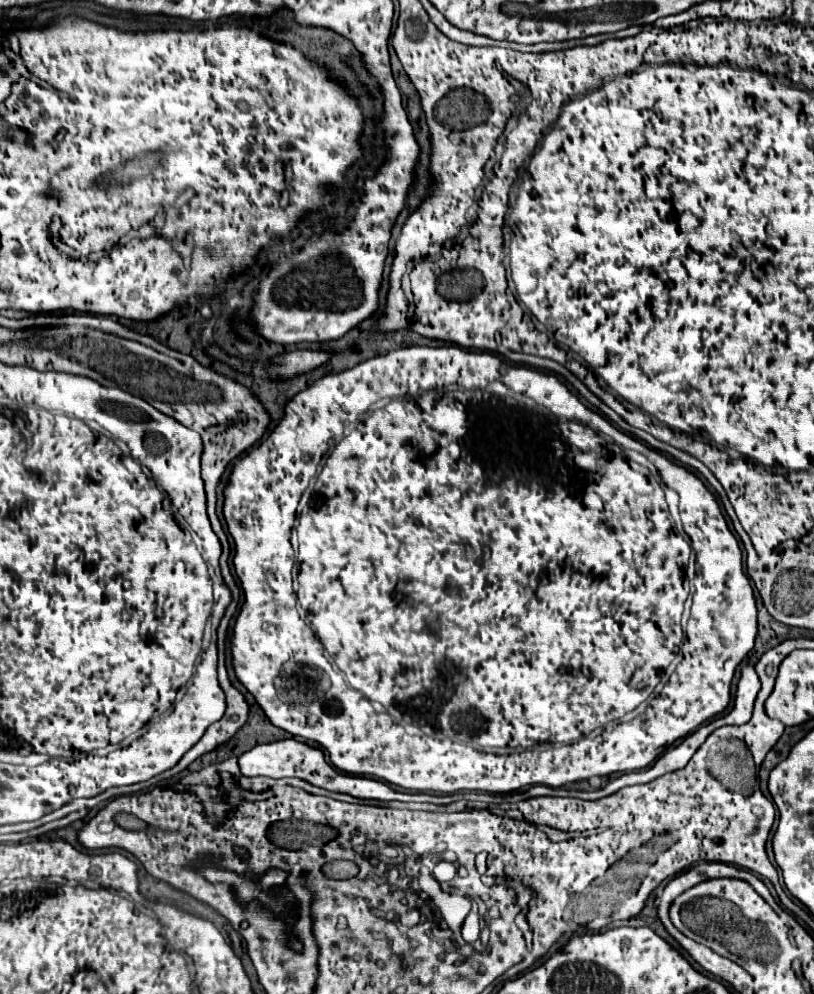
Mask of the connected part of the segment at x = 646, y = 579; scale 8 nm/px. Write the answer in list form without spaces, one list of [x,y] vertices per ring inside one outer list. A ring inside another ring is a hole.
[[[411,346],[411,348],[399,348],[399,350],[393,350],[393,352],[389,352],[389,354],[385,354],[385,356],[375,356],[375,358],[371,358],[371,360],[365,360],[365,362],[361,362],[361,364],[357,364],[357,366],[355,366],[355,368],[351,368],[351,370],[343,370],[343,372],[339,372],[339,374],[329,374],[329,376],[325,376],[325,378],[321,378],[321,380],[317,380],[317,382],[315,382],[315,384],[313,384],[313,386],[309,386],[309,388],[307,388],[307,390],[303,390],[303,392],[299,392],[299,394],[297,394],[297,396],[295,396],[295,398],[293,398],[293,400],[291,400],[291,402],[289,402],[289,404],[287,404],[287,406],[285,406],[285,416],[283,416],[283,420],[281,420],[281,422],[279,422],[279,424],[277,424],[277,428],[275,428],[275,430],[273,430],[273,432],[271,432],[271,434],[269,434],[269,438],[267,438],[267,440],[265,440],[265,442],[261,442],[261,444],[259,444],[259,446],[255,446],[255,448],[253,448],[253,450],[251,450],[251,452],[249,452],[249,454],[247,454],[247,456],[243,456],[243,458],[241,458],[241,460],[239,460],[239,462],[237,462],[237,464],[235,464],[235,468],[233,468],[233,472],[231,472],[231,484],[229,484],[229,486],[227,486],[227,488],[225,488],[225,506],[223,506],[223,516],[225,516],[225,520],[227,520],[227,530],[229,530],[229,534],[231,534],[231,536],[233,536],[233,540],[235,540],[235,558],[233,558],[233,564],[235,564],[235,572],[237,572],[237,576],[239,576],[239,580],[241,580],[241,586],[243,586],[243,594],[245,594],[245,602],[243,602],[243,608],[241,608],[241,612],[239,612],[239,616],[237,616],[237,620],[235,620],[235,628],[233,628],[233,638],[231,638],[231,652],[233,652],[233,668],[235,668],[235,674],[237,674],[237,678],[239,678],[239,680],[241,680],[241,684],[243,684],[243,686],[245,686],[245,688],[247,688],[247,690],[249,690],[249,692],[251,692],[251,694],[253,694],[253,696],[255,696],[255,700],[257,700],[257,704],[259,704],[259,706],[261,706],[261,708],[263,708],[263,712],[265,712],[265,714],[267,714],[267,718],[269,718],[269,720],[271,720],[271,722],[273,722],[273,724],[275,724],[275,726],[277,726],[277,728],[283,728],[283,730],[287,730],[287,732],[289,732],[289,734],[293,734],[293,736],[301,736],[301,738],[307,738],[307,740],[315,740],[315,742],[317,742],[317,744],[321,744],[321,746],[323,746],[323,750],[325,750],[325,752],[327,752],[327,754],[329,754],[329,756],[331,756],[331,762],[333,762],[333,764],[335,764],[335,766],[337,766],[337,768],[339,768],[339,770],[341,770],[341,772],[349,772],[349,774],[361,774],[361,776],[373,776],[373,778],[379,778],[379,780],[385,780],[385,782],[391,782],[391,784],[395,784],[395,786],[399,786],[399,788],[405,788],[405,790],[411,790],[411,792],[441,792],[441,794],[455,794],[455,792],[461,792],[461,790],[475,790],[475,792],[491,792],[491,794],[503,794],[503,792],[515,792],[515,790],[521,790],[521,788],[525,788],[525,786],[533,786],[533,784],[547,784],[547,786],[553,786],[553,788],[557,788],[557,786],[563,786],[563,784],[569,784],[569,782],[575,782],[575,780],[587,780],[587,778],[591,778],[591,776],[607,776],[607,774],[613,774],[613,772],[631,772],[631,770],[641,770],[641,768],[647,768],[647,766],[649,766],[649,764],[651,764],[651,762],[653,762],[653,760],[655,760],[655,758],[659,758],[659,756],[661,756],[661,754],[663,754],[663,752],[665,752],[665,750],[667,750],[667,748],[669,748],[669,746],[671,746],[671,744],[673,744],[673,742],[675,742],[675,740],[679,740],[679,738],[685,738],[685,736],[687,736],[687,734],[689,734],[689,732],[693,732],[693,730],[697,730],[697,728],[699,728],[699,726],[701,726],[701,724],[703,724],[703,722],[705,722],[705,720],[709,720],[709,718],[713,718],[713,716],[717,716],[717,714],[721,714],[721,712],[723,712],[723,710],[725,710],[725,708],[727,708],[727,704],[729,704],[729,700],[731,700],[731,682],[733,682],[733,676],[735,676],[735,668],[737,668],[737,664],[739,664],[739,662],[741,662],[741,660],[743,660],[743,658],[745,658],[745,656],[747,656],[747,654],[749,654],[749,652],[751,652],[751,650],[753,650],[753,648],[754,648],[754,644],[755,644],[755,636],[757,636],[757,606],[755,606],[755,596],[754,596],[754,591],[753,591],[753,588],[752,588],[752,587],[751,587],[751,582],[750,582],[750,579],[749,579],[749,578],[748,578],[748,576],[747,576],[747,575],[746,575],[746,574],[745,574],[745,572],[743,572],[743,554],[741,554],[741,548],[739,548],[739,544],[737,544],[737,540],[735,540],[735,536],[733,536],[733,534],[731,534],[731,530],[729,530],[729,528],[727,528],[727,522],[725,522],[725,518],[723,518],[723,514],[721,514],[721,508],[719,508],[719,504],[717,504],[717,500],[715,500],[715,496],[713,496],[713,494],[711,494],[711,492],[709,492],[709,490],[707,490],[707,488],[705,488],[705,484],[703,484],[703,482],[701,482],[701,480],[699,480],[699,478],[697,478],[697,476],[695,476],[695,474],[693,474],[693,472],[689,472],[689,470],[687,470],[687,468],[683,468],[683,466],[679,466],[679,464],[675,464],[675,462],[673,462],[673,460],[669,460],[669,458],[665,458],[665,456],[663,456],[663,454],[659,454],[659,452],[655,452],[655,450],[653,450],[653,448],[649,448],[649,446],[643,446],[643,444],[641,444],[641,442],[637,442],[637,440],[633,440],[633,438],[631,438],[631,436],[627,436],[627,434],[623,434],[623,432],[619,432],[619,430],[617,430],[617,428],[615,428],[615,426],[611,426],[611,424],[609,424],[609,422],[607,422],[607,420],[605,420],[605,418],[601,418],[601,416],[599,416],[599,414],[595,414],[595,412],[593,412],[593,410],[589,410],[589,408],[587,408],[587,406],[585,406],[585,404],[581,404],[581,400],[579,400],[579,398],[577,398],[577,396],[573,396],[573,394],[571,394],[571,392],[569,392],[569,388],[567,388],[567,387],[566,387],[566,386],[565,386],[565,385],[564,385],[564,384],[563,384],[563,383],[562,383],[562,382],[561,382],[561,381],[559,381],[559,379],[558,379],[558,378],[557,378],[557,377],[556,377],[556,376],[555,376],[555,375],[554,375],[554,374],[547,374],[547,373],[544,373],[544,372],[537,372],[537,371],[538,371],[538,370],[536,370],[536,369],[533,369],[533,368],[527,368],[527,366],[521,366],[521,365],[518,365],[518,366],[517,366],[517,365],[511,365],[511,364],[505,364],[505,362],[503,362],[503,360],[501,360],[501,358],[499,358],[499,356],[495,356],[495,354],[491,354],[491,352],[471,352],[471,350],[463,350],[463,348],[459,348],[459,346],[439,346],[439,348],[433,348],[433,346]],[[529,396],[547,396],[547,398],[549,398],[549,400],[551,400],[551,398],[555,398],[555,412],[553,412],[553,410],[547,410],[547,408],[543,408],[543,406],[539,406],[539,404],[537,404],[537,402],[533,402],[533,400],[531,400],[531,398],[529,398]],[[611,440],[613,440],[613,442],[615,442],[615,444],[617,444],[617,446],[625,446],[625,448],[635,448],[635,450],[639,450],[639,452],[643,452],[643,454],[645,454],[645,456],[647,456],[647,458],[649,458],[649,460],[651,460],[651,462],[653,462],[653,464],[655,464],[655,468],[657,468],[657,472],[659,472],[659,476],[661,476],[661,482],[663,482],[663,484],[665,484],[665,486],[669,486],[669,488],[671,488],[671,490],[675,490],[675,492],[677,492],[677,494],[679,494],[679,512],[681,512],[681,520],[683,520],[683,530],[685,530],[685,532],[687,532],[687,536],[689,536],[689,538],[691,538],[691,546],[693,546],[693,550],[695,550],[695,556],[697,556],[697,568],[695,568],[695,578],[694,578],[694,579],[692,579],[692,580],[691,580],[691,581],[690,581],[690,580],[687,580],[687,576],[685,576],[685,568],[687,568],[687,560],[689,560],[689,554],[691,554],[691,548],[689,548],[689,544],[687,544],[687,542],[685,542],[685,538],[683,538],[683,536],[677,536],[677,534],[675,534],[675,524],[673,524],[673,518],[671,518],[671,514],[669,514],[669,508],[667,508],[667,502],[665,502],[665,494],[663,494],[663,488],[661,488],[661,484],[659,484],[659,482],[657,482],[657,480],[655,480],[655,476],[653,476],[653,474],[651,474],[651,472],[649,472],[649,470],[647,470],[647,468],[643,468],[643,466],[639,466],[639,464],[635,464],[635,462],[631,462],[631,460],[627,460],[627,458],[621,458],[621,454],[617,454],[617,450],[615,450],[615,448],[611,448],[611,446],[609,446],[609,442],[611,442]],[[303,452],[315,452],[315,460],[319,460],[319,462],[323,462],[323,466],[321,466],[321,468],[323,468],[323,470],[321,470],[321,474],[319,474],[319,480],[317,480],[317,482],[315,482],[315,486],[313,486],[313,496],[311,496],[311,500],[309,500],[309,502],[307,502],[307,506],[305,506],[305,508],[301,508],[301,514],[299,514],[299,526],[297,526],[297,534],[299,534],[299,554],[297,554],[297,558],[296,558],[296,565],[295,565],[295,567],[294,567],[294,568],[293,568],[293,564],[295,564],[295,558],[293,558],[293,548],[291,548],[291,542],[289,542],[289,538],[291,538],[291,526],[293,526],[293,520],[295,520],[295,510],[297,510],[297,504],[299,504],[299,500],[301,500],[301,494],[303,494],[303,492],[305,492],[305,488],[307,488],[307,486],[309,486],[309,482],[311,482],[311,478],[313,478],[313,476],[315,476],[315,466],[317,466],[317,462],[315,462],[315,460],[313,460],[313,462],[303,462],[303,460],[301,460],[301,454],[303,454]],[[473,458],[533,458],[533,460],[473,460]],[[687,594],[689,594],[689,596],[690,596],[690,594],[691,594],[691,595],[692,595],[692,604],[693,604],[693,612],[691,612],[691,610],[690,610],[690,614],[689,614],[689,620],[687,620],[687,623],[686,623],[686,625],[685,625],[685,626],[683,626],[683,625],[682,625],[682,623],[681,623],[681,620],[682,620],[682,618],[681,618],[681,614],[682,614],[682,615],[683,615],[683,613],[684,613],[684,611],[683,611],[683,604],[685,604],[685,600],[687,600],[687,599],[688,599],[688,598],[687,598]],[[315,638],[317,638],[317,642],[319,642],[319,644],[321,644],[321,646],[319,646],[319,650],[321,650],[321,654],[319,654],[319,656],[321,656],[321,670],[323,670],[323,672],[327,672],[327,674],[329,674],[329,680],[331,680],[331,688],[329,688],[329,690],[327,690],[327,692],[325,692],[325,694],[323,694],[323,696],[321,696],[321,698],[319,698],[319,700],[315,700],[315,702],[311,702],[311,704],[285,704],[285,702],[281,702],[281,700],[279,700],[279,696],[277,696],[277,692],[275,692],[275,688],[273,688],[273,680],[275,680],[275,676],[277,676],[277,674],[279,674],[279,672],[281,672],[281,668],[283,668],[283,664],[285,664],[285,662],[287,662],[287,660],[291,660],[291,658],[294,658],[294,659],[296,659],[296,660],[297,660],[297,661],[298,661],[298,662],[303,662],[303,664],[307,664],[307,666],[305,666],[305,668],[307,668],[307,669],[309,669],[309,668],[311,668],[311,666],[313,666],[313,668],[315,668],[315,666],[319,666],[319,662],[315,662],[315,656],[313,656],[313,654],[315,654],[315,652],[317,652],[317,650],[313,650],[313,640],[315,640]],[[483,748],[507,748],[507,752],[503,752],[503,754],[495,754],[495,752],[485,752],[485,750],[483,750]]]

